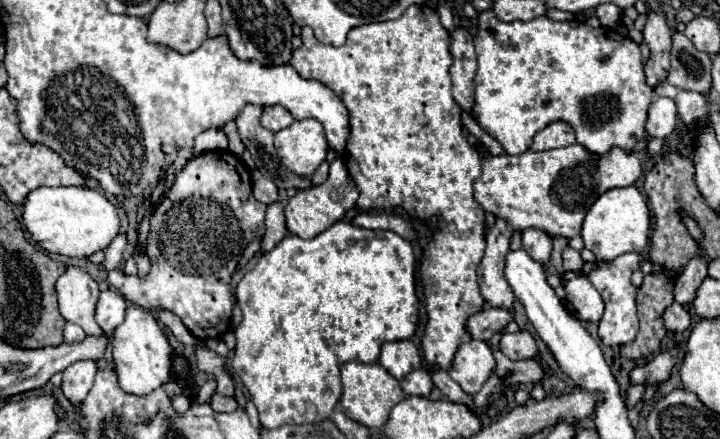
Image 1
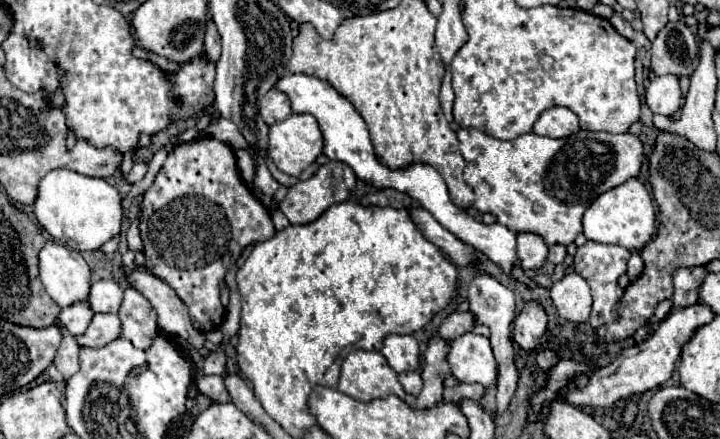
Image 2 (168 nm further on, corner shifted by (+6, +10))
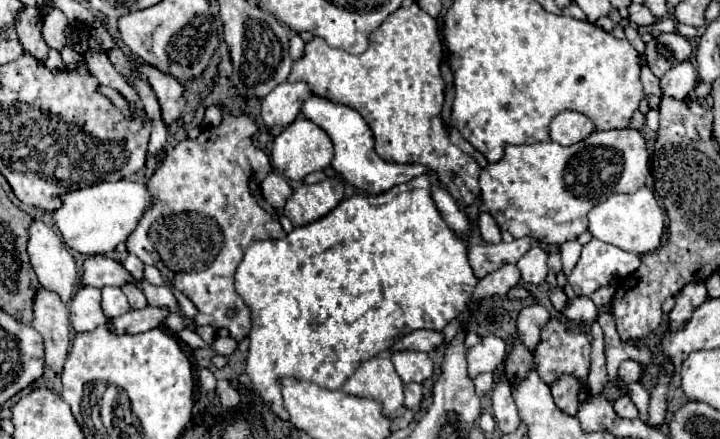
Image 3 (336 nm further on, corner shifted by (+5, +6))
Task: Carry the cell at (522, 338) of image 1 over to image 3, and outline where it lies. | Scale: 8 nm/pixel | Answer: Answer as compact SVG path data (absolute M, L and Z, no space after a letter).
M534 304L534 306L528 306L520 312L518 316L518 322L516 322L516 328L518 328L518 338L520 342L528 348L528 350L534 350L536 344L540 342L540 332L542 332L542 326L550 320L550 314L544 306L540 304Z

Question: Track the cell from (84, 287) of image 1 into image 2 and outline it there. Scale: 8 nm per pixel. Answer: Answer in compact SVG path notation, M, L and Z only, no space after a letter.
M47 242L39 252L39 276L47 294L61 308L87 300L91 288L91 272L77 250Z

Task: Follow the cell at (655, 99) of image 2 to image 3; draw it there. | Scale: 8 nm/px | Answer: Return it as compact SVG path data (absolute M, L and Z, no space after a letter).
M684 60L676 66L672 66L664 76L662 76L662 94L672 96L672 98L686 98L698 82L698 72L696 66L690 60Z

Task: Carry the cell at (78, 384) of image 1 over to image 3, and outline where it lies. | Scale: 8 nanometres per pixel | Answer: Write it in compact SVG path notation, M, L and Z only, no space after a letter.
M40 286L34 294L32 328L44 338L44 362L60 374L70 350L70 320L68 304L52 290Z

